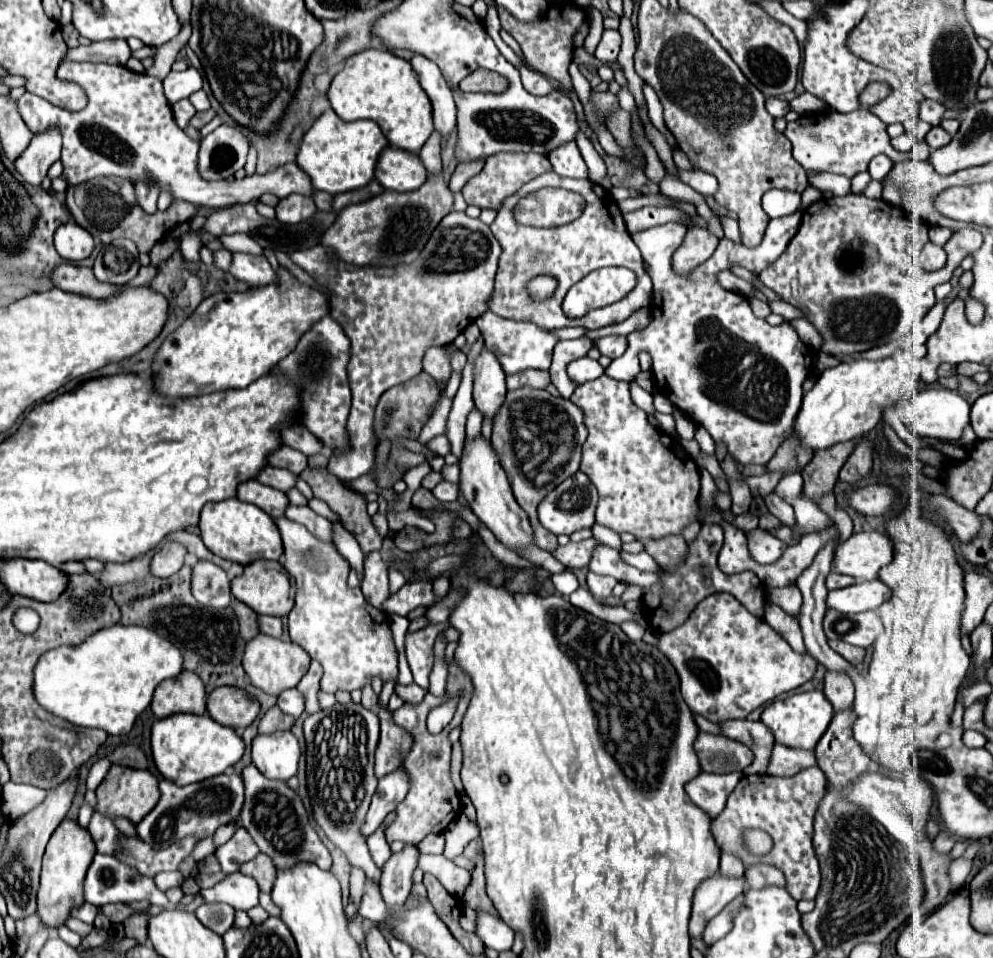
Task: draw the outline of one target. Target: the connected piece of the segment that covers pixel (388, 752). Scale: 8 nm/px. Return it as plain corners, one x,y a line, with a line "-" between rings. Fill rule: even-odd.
386,709
378,711
380,717
380,743
376,749
376,777
382,777
402,765
404,755
412,747
412,735
398,727
392,719
392,713

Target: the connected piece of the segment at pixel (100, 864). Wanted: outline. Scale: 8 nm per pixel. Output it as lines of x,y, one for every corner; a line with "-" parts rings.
94,855
94,861
88,869
86,883
84,883
84,895
86,901
92,905
106,905
106,903
130,903
130,889
136,889
134,899
136,901
148,901
150,905
162,905
164,909
170,905
166,895
156,887
152,877
140,875
134,867
128,867
126,863
120,863
112,855

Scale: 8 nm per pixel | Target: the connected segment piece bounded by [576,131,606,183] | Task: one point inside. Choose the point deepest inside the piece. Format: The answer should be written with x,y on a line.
594,162

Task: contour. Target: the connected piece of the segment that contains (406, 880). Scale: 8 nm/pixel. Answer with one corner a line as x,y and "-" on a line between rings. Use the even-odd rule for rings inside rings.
406,843
400,853
392,857
382,867
380,891
388,905
402,905
412,889
412,871
418,865
418,847

